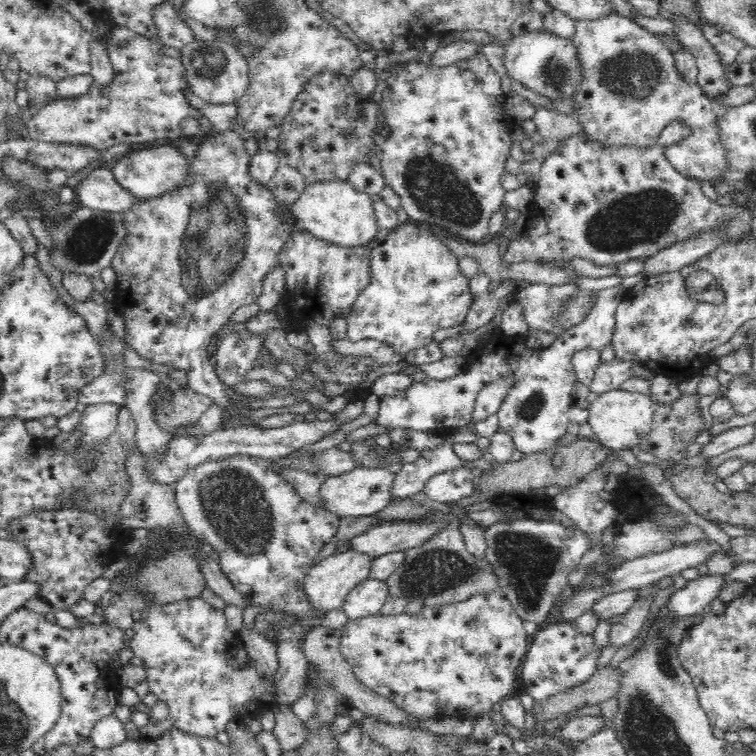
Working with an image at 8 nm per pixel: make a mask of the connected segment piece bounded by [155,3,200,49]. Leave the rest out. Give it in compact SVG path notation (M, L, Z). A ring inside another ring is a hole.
M164 3L155 12L155 23L162 37L161 45L183 49L185 46L200 42L190 29L188 22L180 19L172 3Z

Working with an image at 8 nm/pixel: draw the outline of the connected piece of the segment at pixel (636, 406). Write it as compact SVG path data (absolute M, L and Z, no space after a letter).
M620 388L599 394L587 409L587 422L594 432L594 439L604 445L607 451L630 449L638 445L641 438L644 438L649 430L652 430L653 416L655 413L656 400L650 392L628 391Z

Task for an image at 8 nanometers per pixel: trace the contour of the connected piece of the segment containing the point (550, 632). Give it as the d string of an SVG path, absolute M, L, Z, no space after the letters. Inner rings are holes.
M567 621L552 623L545 629L540 629L535 634L535 639L527 650L522 667L522 678L527 692L535 701L544 700L557 692L564 692L580 682L584 682L588 676L596 672L596 656L598 651L594 650L595 644L592 635L582 636L576 633L576 629Z

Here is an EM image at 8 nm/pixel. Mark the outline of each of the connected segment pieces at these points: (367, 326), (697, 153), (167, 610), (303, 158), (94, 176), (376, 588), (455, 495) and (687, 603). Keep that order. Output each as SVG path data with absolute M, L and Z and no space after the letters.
M414 222L400 223L395 229L388 234L386 240L382 241L379 246L371 250L371 258L369 263L369 282L364 290L360 291L359 296L352 302L350 306L349 313L345 317L345 323L347 325L347 338L352 342L358 342L363 338L374 338L374 340L379 340L388 344L396 356L400 356L403 359L403 364L407 365L407 358L415 353L415 350L422 349L423 346L428 346L433 341L434 332L442 326L454 326L464 323L466 316L473 302L476 300L476 295L470 289L470 282L468 278L462 275L462 272L458 269L457 258L452 255L452 252L444 245L440 243L429 231L421 229L414 225Z
M615 9L596 18L574 18L572 42L580 49L581 63L585 72L584 86L575 94L576 116L585 128L585 133L607 144L631 143L654 146L662 130L674 120L684 122L691 128L691 136L664 148L668 160L684 176L692 179L716 181L726 170L722 147L716 140L718 113L706 93L698 84L688 85L674 64L674 55L664 49L659 36L643 29L637 23L618 14Z
M201 596L178 602L154 602L141 612L141 619L134 622L133 628L135 635L129 648L144 662L149 692L167 703L174 727L183 734L216 738L219 732L226 729L228 722L240 713L246 700L253 698L258 704L261 693L275 690L273 682L262 681L258 673L250 668L243 643L237 633L228 629L223 609L215 609Z
M330 73L316 75L304 85L304 92L299 94L295 105L292 106L291 113L285 118L284 124L281 126L278 150L289 153L284 161L302 172L306 177L306 184L322 180L346 181L351 166L358 162L365 162L368 165L368 153L374 152L372 134L374 134L374 126L376 126L378 108L379 105L375 104L372 98L369 102L360 99L353 92L351 83L348 83L346 79L336 78Z
M110 166L87 171L71 185L75 187L78 201L96 210L125 213L142 201L118 182Z
M366 579L350 591L344 598L341 609L349 621L378 615L387 600L388 587L384 581Z
M456 466L450 470L430 474L430 478L424 482L422 492L426 498L436 502L452 503L475 490L476 472L464 466Z
M706 573L695 580L689 580L672 594L667 605L675 614L682 616L704 613L708 604L724 590L726 578L728 576L725 574Z

